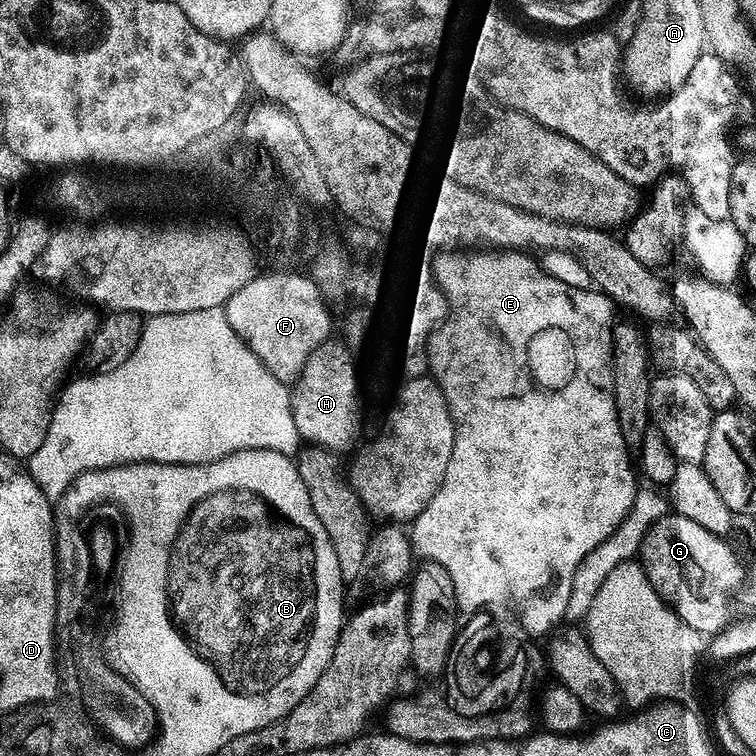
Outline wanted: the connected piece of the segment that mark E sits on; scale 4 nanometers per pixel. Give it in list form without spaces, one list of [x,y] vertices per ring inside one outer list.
[[[472,250],[469,256],[464,256],[460,261],[448,260],[441,266],[440,272],[438,268],[438,278],[445,289],[453,288],[454,291],[460,292],[460,296],[464,299],[464,313],[460,316],[460,325],[456,328],[456,333],[452,336],[452,349],[448,352],[448,365],[444,368],[444,380],[442,384],[445,389],[445,395],[449,398],[449,407],[453,412],[453,419],[457,425],[456,445],[454,446],[454,454],[450,466],[446,470],[446,478],[442,482],[442,486],[434,494],[434,498],[430,498],[430,502],[425,506],[422,514],[416,516],[416,519],[410,524],[410,539],[412,542],[412,551],[417,557],[423,558],[425,561],[433,564],[441,564],[446,570],[446,574],[452,580],[453,590],[455,592],[457,605],[461,609],[464,608],[468,612],[476,612],[479,608],[492,608],[495,604],[501,604],[504,608],[516,608],[516,612],[520,615],[520,620],[524,623],[524,628],[532,636],[547,637],[549,633],[557,627],[556,623],[563,621],[567,614],[567,604],[570,602],[571,586],[574,583],[574,574],[578,570],[579,563],[596,546],[606,541],[616,530],[619,524],[626,518],[628,511],[631,509],[631,503],[634,502],[635,494],[638,489],[638,472],[634,467],[633,457],[628,451],[626,442],[622,438],[622,430],[618,422],[618,410],[616,409],[616,399],[614,398],[614,382],[612,381],[612,331],[617,323],[617,309],[614,307],[614,301],[606,292],[587,288],[571,288],[566,282],[560,281],[551,275],[547,267],[543,263],[539,264],[535,255],[529,254],[524,250]]]

